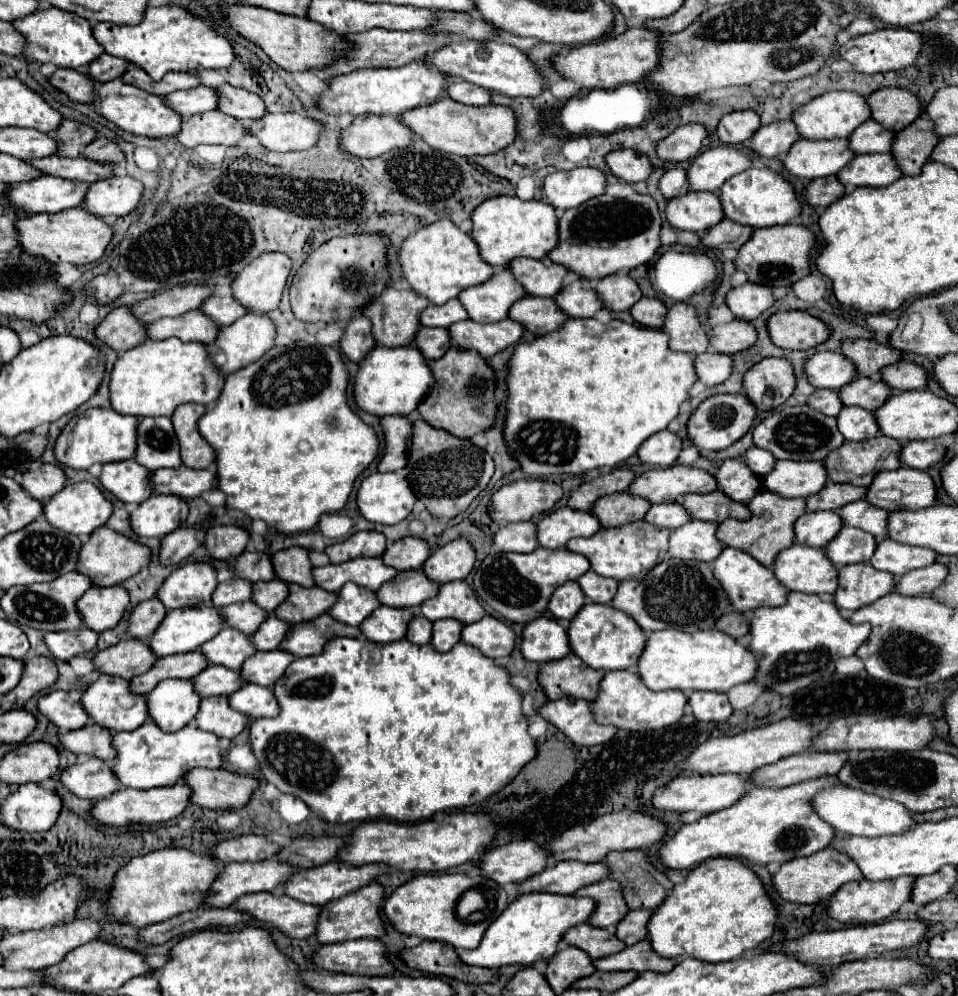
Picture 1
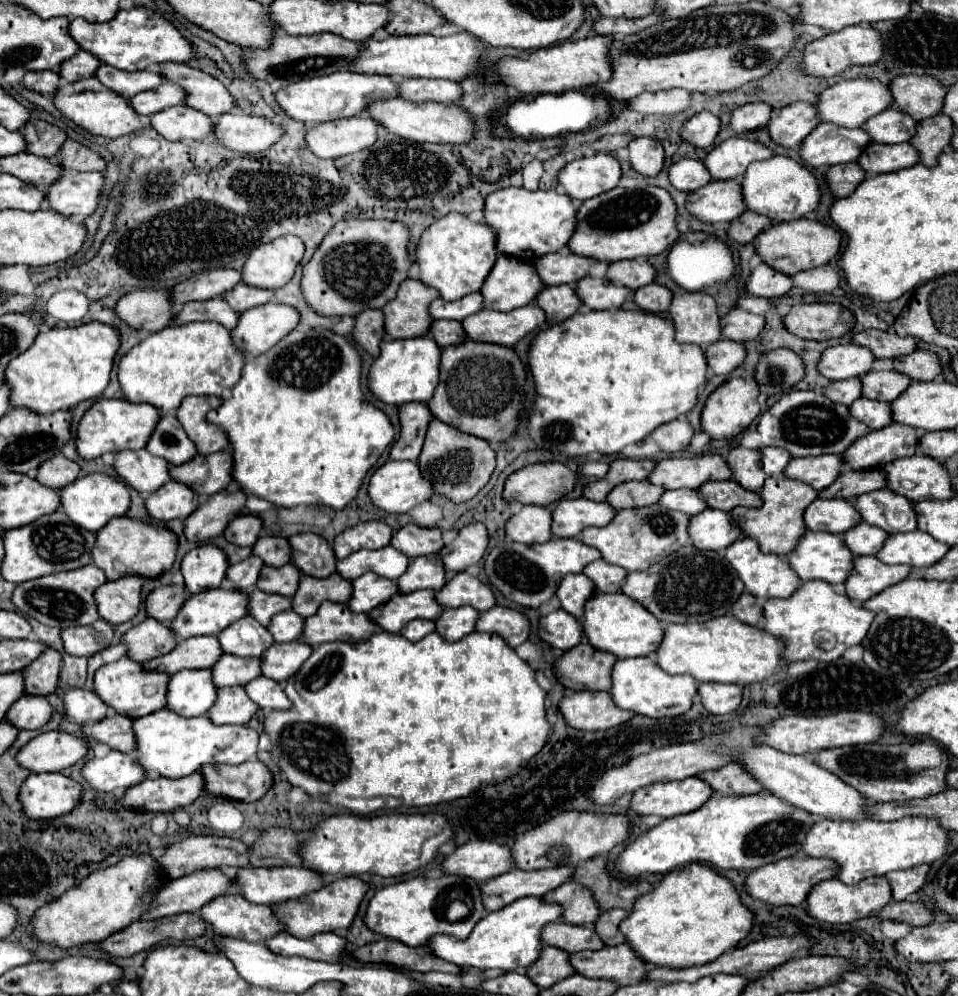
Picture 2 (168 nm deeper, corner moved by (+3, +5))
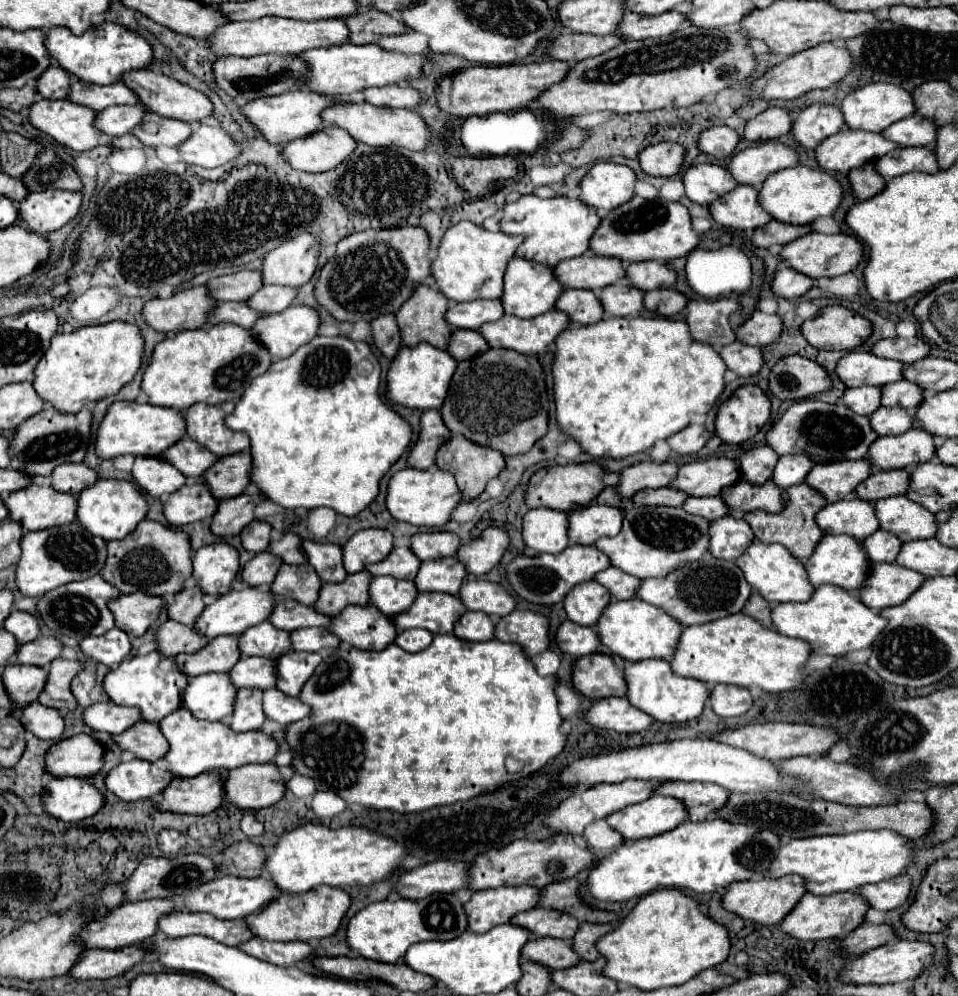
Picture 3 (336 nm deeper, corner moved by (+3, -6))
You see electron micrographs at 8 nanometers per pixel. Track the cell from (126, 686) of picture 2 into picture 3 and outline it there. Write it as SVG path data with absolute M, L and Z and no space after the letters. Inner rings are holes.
M151 650L145 656L133 656L129 660L123 660L115 670L111 670L105 680L103 688L111 702L121 704L121 706L137 706L143 712L143 718L147 722L161 722L169 712L175 712L177 708L183 706L181 696L183 690L187 688L189 676L177 668L175 658L163 656L159 650ZM179 698L179 704L177 704Z

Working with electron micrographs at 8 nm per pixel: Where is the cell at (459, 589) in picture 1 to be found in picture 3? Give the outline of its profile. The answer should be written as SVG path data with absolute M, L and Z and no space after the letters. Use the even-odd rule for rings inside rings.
M477 578L463 582L459 598L469 610L481 610L487 616L493 616L493 620L511 614L517 606L515 596L507 588L503 588L497 582L477 580Z

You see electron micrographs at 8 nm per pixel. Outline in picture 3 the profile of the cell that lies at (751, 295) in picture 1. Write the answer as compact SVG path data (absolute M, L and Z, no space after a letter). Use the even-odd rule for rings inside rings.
M779 264L773 280L773 292L787 300L797 300L813 288L813 278L795 272L787 264Z

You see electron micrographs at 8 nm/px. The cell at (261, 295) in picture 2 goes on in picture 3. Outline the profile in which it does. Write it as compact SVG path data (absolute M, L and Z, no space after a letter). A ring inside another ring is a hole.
M263 286L257 296L249 298L249 306L263 312L263 314L273 314L289 308L293 300L297 298L297 290L289 286Z

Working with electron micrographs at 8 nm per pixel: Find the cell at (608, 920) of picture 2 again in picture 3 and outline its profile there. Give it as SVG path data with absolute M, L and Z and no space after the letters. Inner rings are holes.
M581 924L575 938L573 938L573 950L581 956L581 960L593 962L599 958L599 952L595 948L595 942L605 936L607 932L611 932L613 926L611 924Z

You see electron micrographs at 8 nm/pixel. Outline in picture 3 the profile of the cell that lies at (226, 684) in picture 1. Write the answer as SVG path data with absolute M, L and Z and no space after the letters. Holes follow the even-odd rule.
M243 656L229 672L237 688L273 688L277 682L275 660L265 660L259 656Z

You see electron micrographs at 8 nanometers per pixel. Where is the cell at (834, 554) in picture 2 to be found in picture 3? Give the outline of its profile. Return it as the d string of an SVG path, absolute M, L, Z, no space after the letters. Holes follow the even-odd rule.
M825 534L823 540L817 544L813 556L807 558L805 568L807 568L809 580L815 588L819 588L821 584L835 584L845 590L859 590L863 586L863 580L867 580L871 562L869 562L863 542L853 540L853 536L845 536L845 534L839 534L839 536Z

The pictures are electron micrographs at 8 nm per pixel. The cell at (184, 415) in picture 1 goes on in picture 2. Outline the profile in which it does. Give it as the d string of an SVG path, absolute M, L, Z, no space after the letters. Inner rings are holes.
M185 397L177 409L177 419L195 443L199 455L211 455L229 447L225 433L217 425L205 421L205 413L217 405L221 405L221 399L217 401L217 397Z

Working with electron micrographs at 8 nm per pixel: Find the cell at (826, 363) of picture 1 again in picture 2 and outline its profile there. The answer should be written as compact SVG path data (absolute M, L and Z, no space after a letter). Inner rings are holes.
M845 343L825 349L821 361L817 363L817 369L829 381L851 379L851 377L865 375L871 369L873 361L875 357L871 355L869 349L853 343Z

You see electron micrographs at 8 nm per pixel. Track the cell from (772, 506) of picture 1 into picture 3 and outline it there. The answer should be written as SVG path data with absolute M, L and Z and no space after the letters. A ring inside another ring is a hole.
M805 482L789 488L787 496L789 496L789 500L787 500L787 506L781 514L767 514L763 510L755 510L755 512L747 512L745 520L749 522L751 530L755 532L755 538L759 538L761 542L783 544L795 558L807 560L813 554L819 540L823 538L823 532L815 522L815 514L827 504L827 500L815 488L811 488Z

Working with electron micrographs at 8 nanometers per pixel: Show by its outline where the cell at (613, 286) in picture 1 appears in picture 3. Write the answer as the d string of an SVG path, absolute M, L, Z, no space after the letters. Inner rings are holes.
M649 260L649 262L633 262L627 266L627 280L641 288L643 292L655 290L655 288L671 288L675 286L677 280L677 272L667 266L665 262L657 262L657 260Z

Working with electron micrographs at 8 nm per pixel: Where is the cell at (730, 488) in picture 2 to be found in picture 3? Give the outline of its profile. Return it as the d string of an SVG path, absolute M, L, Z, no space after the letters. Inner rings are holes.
M739 480L737 484L723 488L721 498L733 512L753 512L753 510L765 510L765 512L781 512L785 506L785 490L777 488L773 480L767 480L761 486L753 486L747 480Z

